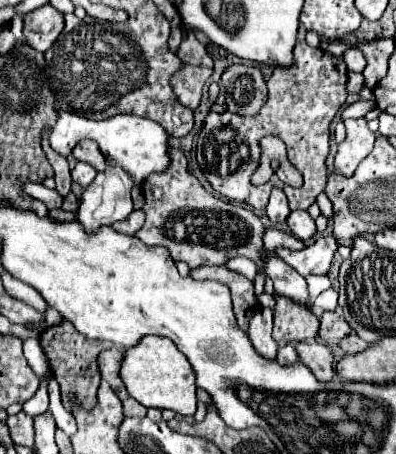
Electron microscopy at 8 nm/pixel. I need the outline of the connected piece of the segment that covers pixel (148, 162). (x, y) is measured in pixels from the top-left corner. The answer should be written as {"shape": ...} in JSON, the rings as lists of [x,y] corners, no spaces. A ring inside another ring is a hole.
{"shape":[[[57,111],[57,123],[51,133],[51,147],[59,155],[67,157],[76,144],[83,139],[95,141],[99,145],[101,153],[105,155],[107,163],[121,165],[123,169],[129,171],[129,175],[137,183],[145,181],[145,177],[149,177],[149,173],[157,173],[161,169],[165,169],[165,165],[169,165],[169,155],[167,155],[169,135],[155,121],[145,119],[145,117],[121,113],[121,115],[107,117],[103,121],[91,121],[87,117],[79,117],[79,115],[73,115],[67,111]]]}

